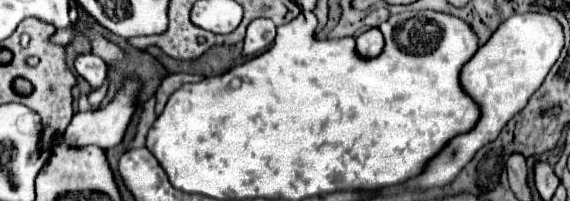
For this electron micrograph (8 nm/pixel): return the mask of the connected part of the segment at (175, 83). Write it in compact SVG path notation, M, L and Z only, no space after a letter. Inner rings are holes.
M167 73L167 75L163 77L163 81L161 81L161 85L159 85L159 87L157 87L157 91L155 91L155 99L157 99L155 113L157 113L157 115L161 115L161 111L163 111L165 103L167 103L167 99L169 99L169 95L171 95L175 89L179 89L183 83L201 81L201 79L203 79L201 75L187 75L187 73Z

